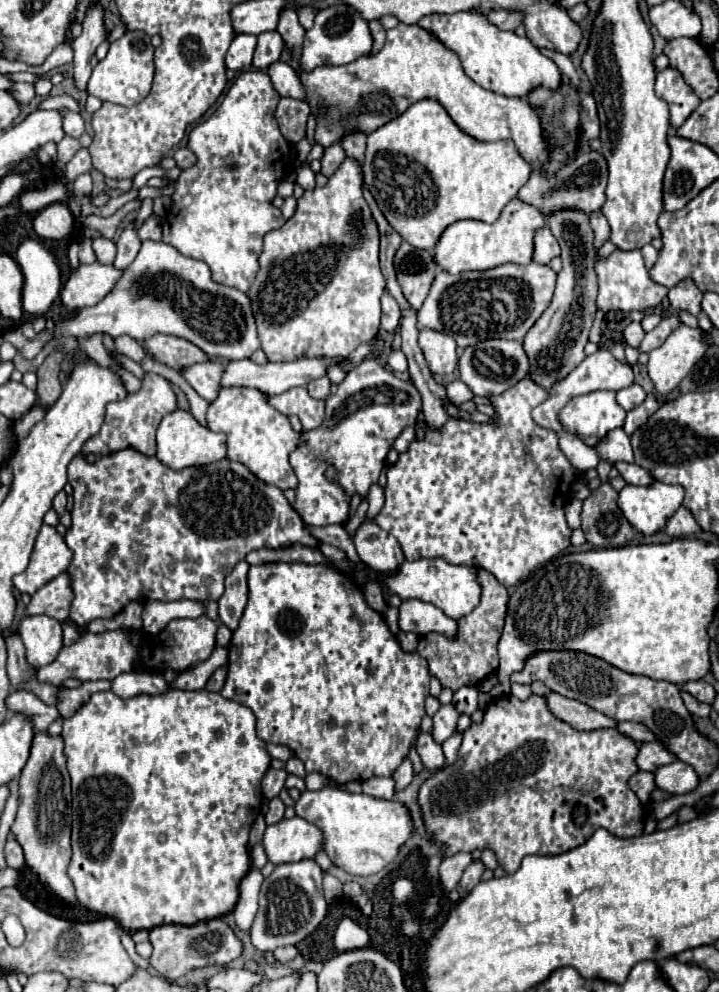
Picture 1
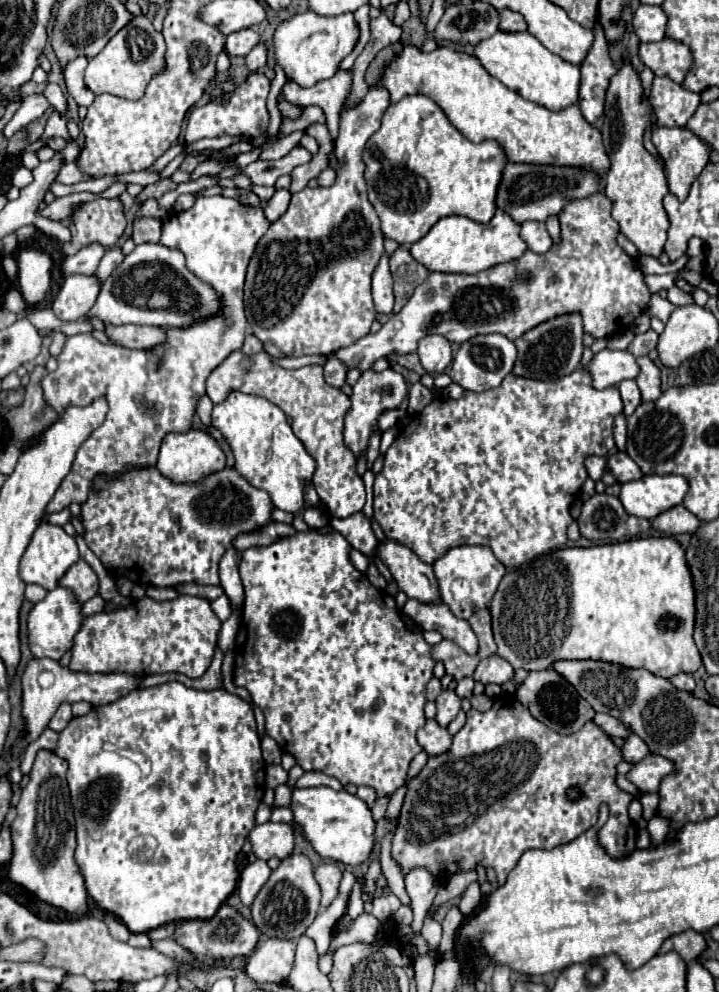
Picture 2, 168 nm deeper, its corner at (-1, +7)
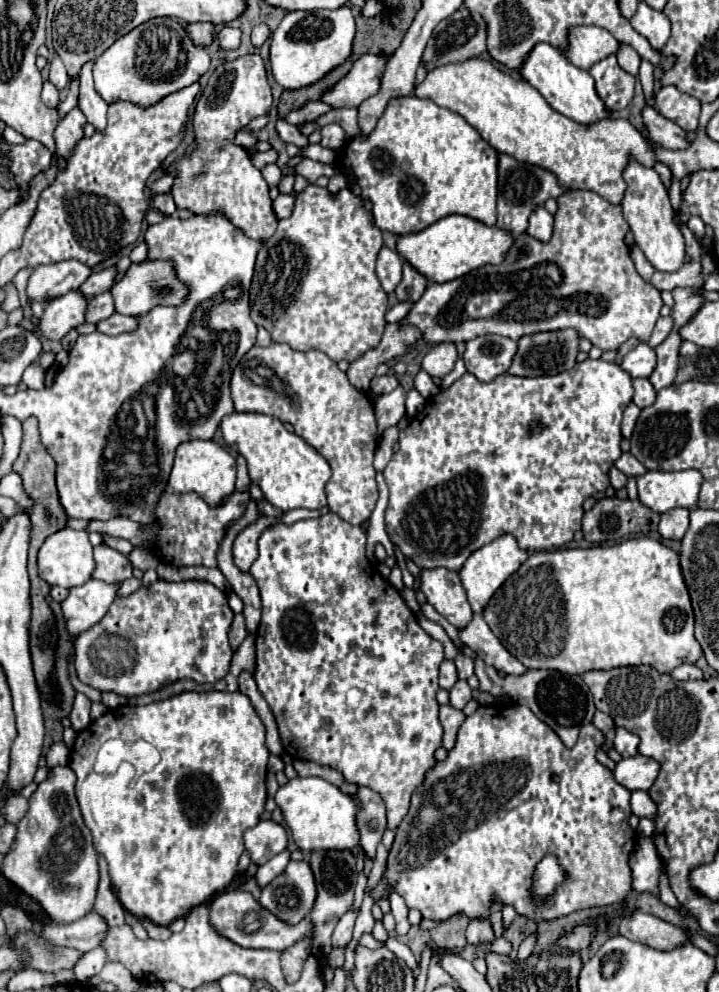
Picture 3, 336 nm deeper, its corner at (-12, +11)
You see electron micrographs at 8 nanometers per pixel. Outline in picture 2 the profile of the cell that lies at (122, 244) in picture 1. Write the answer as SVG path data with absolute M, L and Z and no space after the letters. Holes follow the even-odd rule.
M116 246L116 248L110 248L110 250L104 254L104 258L100 260L100 266L98 266L96 272L94 272L94 276L98 278L98 282L102 284L122 260L124 260L124 254L120 252L120 248L118 248L118 246Z

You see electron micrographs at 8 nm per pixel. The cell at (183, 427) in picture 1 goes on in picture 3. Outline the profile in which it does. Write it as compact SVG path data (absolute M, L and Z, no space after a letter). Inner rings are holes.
M187 440L175 452L175 464L167 482L171 492L197 492L209 506L217 506L223 496L235 490L235 458L215 440Z

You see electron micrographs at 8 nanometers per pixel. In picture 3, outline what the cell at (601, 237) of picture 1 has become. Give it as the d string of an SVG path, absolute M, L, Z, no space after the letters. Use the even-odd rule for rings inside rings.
M589 190L565 192L559 196L557 204L555 230L547 244L531 238L529 234L519 234L513 244L513 262L505 260L497 266L483 266L443 284L429 282L423 296L401 320L401 324L415 326L421 332L421 340L417 340L415 346L469 342L483 334L501 334L511 340L519 340L525 334L563 328L575 328L581 338L591 340L601 350L617 350L631 336L647 342L659 318L663 300L659 290L645 284L635 270L629 246L625 244L629 224L621 214L621 206L609 204L603 196Z

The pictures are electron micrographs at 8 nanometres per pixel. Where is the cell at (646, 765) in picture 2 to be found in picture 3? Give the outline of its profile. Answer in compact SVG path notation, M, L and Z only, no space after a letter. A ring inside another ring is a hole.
M633 756L625 758L615 768L615 780L623 784L629 790L649 790L653 786L653 780L657 780L659 772L657 760L649 760L647 756Z

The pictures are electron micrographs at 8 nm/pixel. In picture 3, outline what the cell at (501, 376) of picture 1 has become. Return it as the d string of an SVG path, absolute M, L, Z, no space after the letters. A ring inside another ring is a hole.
M477 336L467 342L463 352L465 368L481 382L495 380L509 370L513 356L517 354L517 342L505 336Z

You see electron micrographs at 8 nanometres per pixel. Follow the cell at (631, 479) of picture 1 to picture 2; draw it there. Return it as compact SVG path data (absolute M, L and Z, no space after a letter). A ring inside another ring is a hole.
M616 452L614 456L608 456L608 468L620 484L642 478L638 464L634 460L630 460L630 456L626 456L626 452Z

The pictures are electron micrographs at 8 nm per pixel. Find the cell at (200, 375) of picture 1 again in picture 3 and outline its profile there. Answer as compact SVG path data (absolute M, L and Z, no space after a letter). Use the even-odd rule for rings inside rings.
M271 344L267 348L253 346L237 364L231 376L231 400L237 412L263 412L279 418L281 422L291 422L295 432L305 438L317 452L331 464L333 476L325 486L329 508L343 520L361 526L375 508L377 502L377 482L373 468L373 454L377 446L377 424L369 402L369 396L349 384L347 374L337 368L329 356L323 352L295 352L285 344Z

